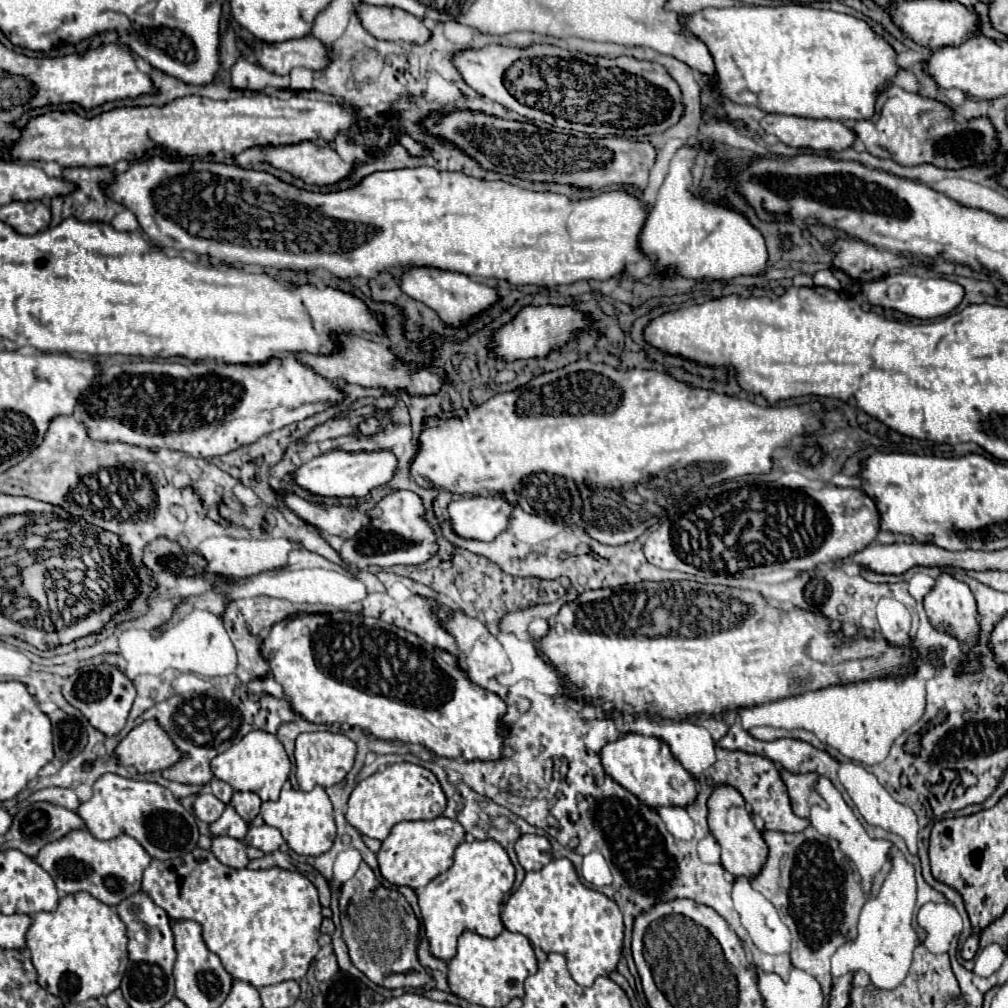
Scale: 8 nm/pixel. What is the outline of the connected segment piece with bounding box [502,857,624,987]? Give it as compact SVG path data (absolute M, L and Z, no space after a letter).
M552 859L540 871L526 873L518 891L514 891L502 907L502 923L508 931L522 933L530 939L534 947L540 947L544 953L562 953L568 961L568 971L580 987L590 987L596 977L608 975L616 969L622 956L624 941L623 915L618 905L606 895L586 889L574 871L570 859Z

